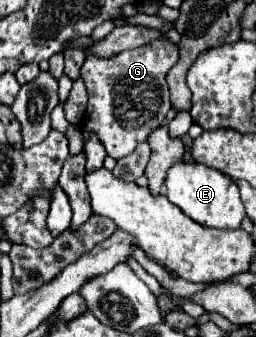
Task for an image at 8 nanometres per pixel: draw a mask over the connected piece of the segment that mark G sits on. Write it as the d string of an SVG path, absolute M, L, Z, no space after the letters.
M153 40L141 48L125 50L109 60L87 56L81 78L89 102L79 130L95 134L107 156L115 160L129 156L141 140L147 140L147 136L161 126L165 114L171 110L165 76L177 58L177 46L165 40Z

